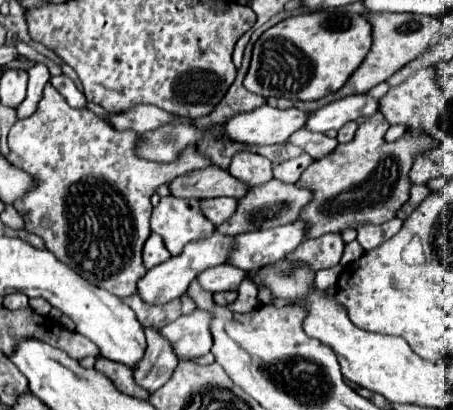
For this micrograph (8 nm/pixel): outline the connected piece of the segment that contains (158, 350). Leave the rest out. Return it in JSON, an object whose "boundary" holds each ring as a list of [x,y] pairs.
{"boundary":[[[146,326],[144,334],[148,348],[142,364],[134,368],[134,376],[142,388],[154,392],[166,384],[166,380],[170,380],[174,368],[178,366],[178,356],[174,354],[174,346],[160,334],[158,328]]]}

